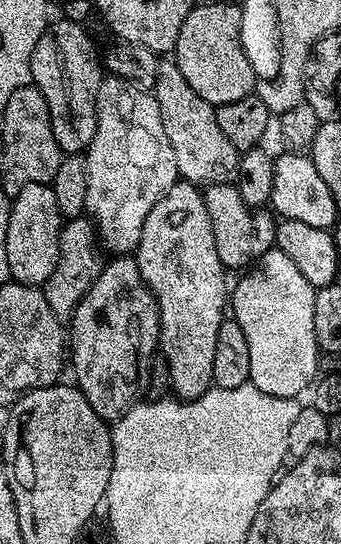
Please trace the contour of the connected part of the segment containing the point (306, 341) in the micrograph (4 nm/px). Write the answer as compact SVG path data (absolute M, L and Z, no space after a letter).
M276 246L261 255L242 276L245 277L231 288L231 316L243 326L247 350L251 350L249 379L263 394L300 397L319 375L315 338L317 289Z

